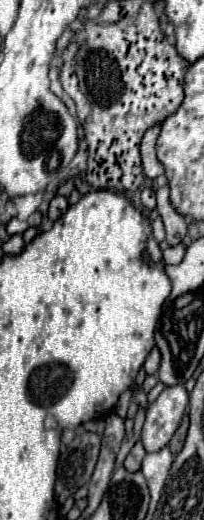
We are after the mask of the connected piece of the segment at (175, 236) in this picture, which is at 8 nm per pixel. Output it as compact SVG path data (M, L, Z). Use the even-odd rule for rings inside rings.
M166 185L156 191L156 201L158 201L156 209L158 209L160 217L162 217L164 227L166 227L168 245L180 245L182 239L186 237L186 227L188 225L186 225L186 219L182 215L174 213L174 207L170 205L170 197L168 197L168 187Z

